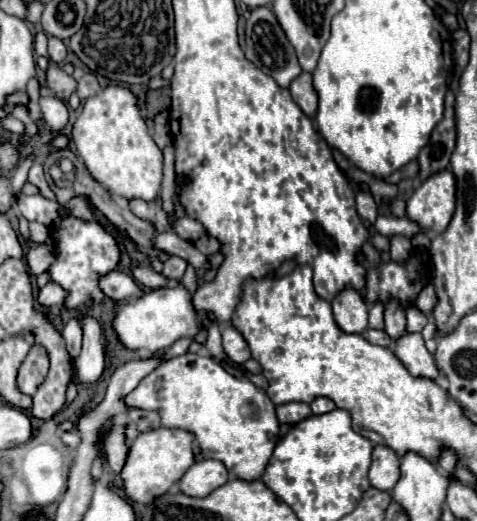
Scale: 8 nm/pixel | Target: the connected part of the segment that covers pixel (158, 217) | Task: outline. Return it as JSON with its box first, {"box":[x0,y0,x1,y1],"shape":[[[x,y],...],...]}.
{"box":[128,177,188,233],"shape":[[[176,177],[176,205],[174,205],[174,211],[168,213],[164,207],[162,207],[162,199],[154,199],[154,201],[144,201],[144,199],[130,199],[128,201],[128,207],[130,211],[138,217],[138,219],[144,219],[144,221],[150,221],[156,229],[156,233],[166,233],[166,231],[172,231],[172,225],[176,219],[182,219],[186,217],[184,213],[184,207],[180,205],[178,201],[178,195],[182,193],[184,185],[188,183],[188,177]]]}

